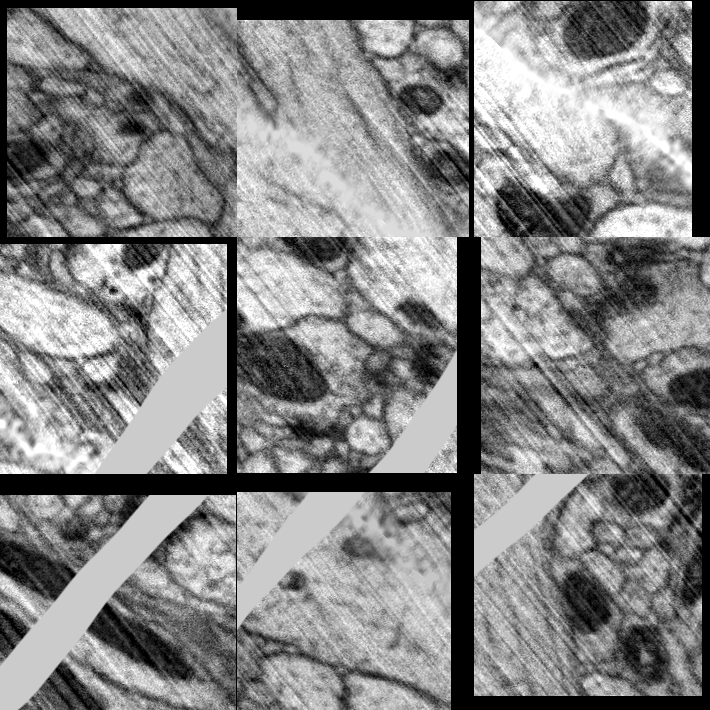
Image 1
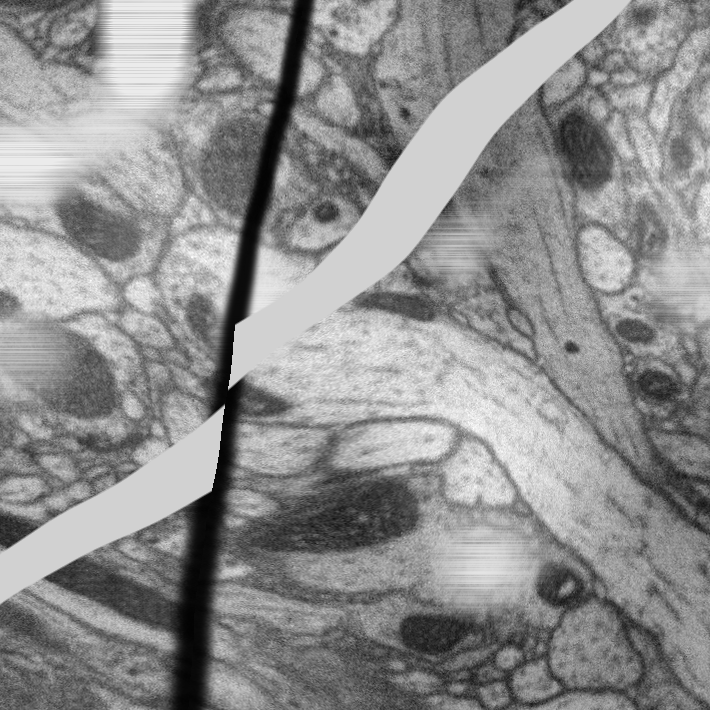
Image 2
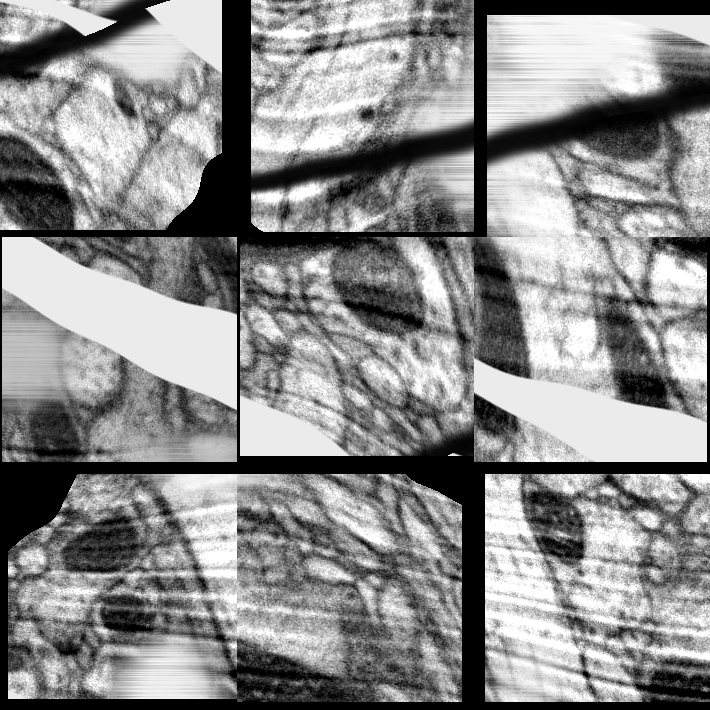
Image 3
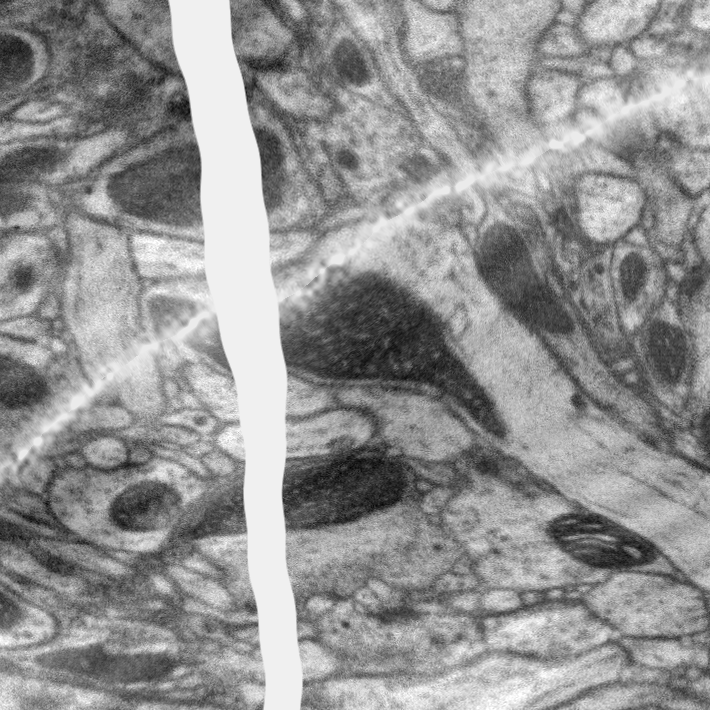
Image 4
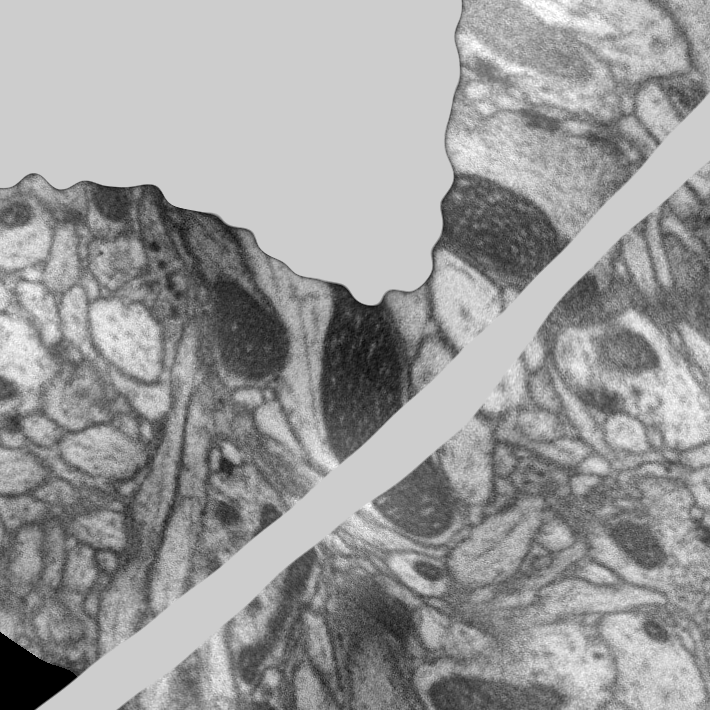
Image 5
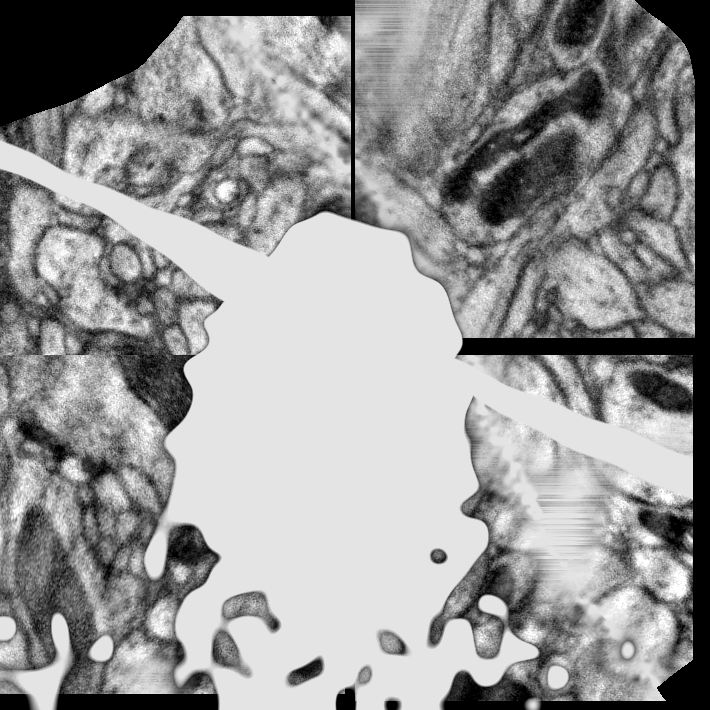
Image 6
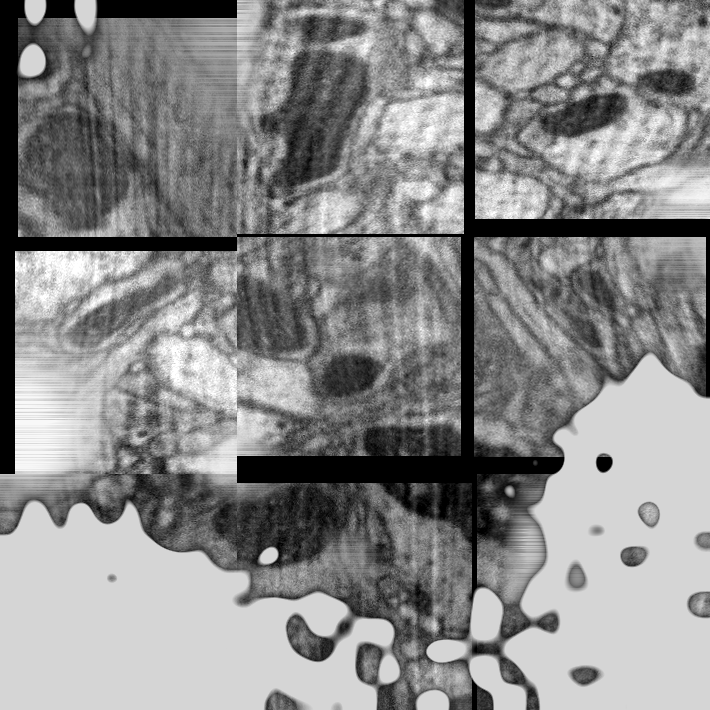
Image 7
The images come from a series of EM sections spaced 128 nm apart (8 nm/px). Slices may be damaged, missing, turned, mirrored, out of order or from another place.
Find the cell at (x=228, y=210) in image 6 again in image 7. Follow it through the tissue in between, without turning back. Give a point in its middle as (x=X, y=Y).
(x=138, y=420)

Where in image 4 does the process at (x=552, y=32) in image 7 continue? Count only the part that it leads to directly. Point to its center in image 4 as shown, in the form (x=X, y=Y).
(x=616, y=16)

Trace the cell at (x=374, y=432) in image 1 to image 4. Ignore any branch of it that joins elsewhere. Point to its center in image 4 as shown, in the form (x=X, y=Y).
(x=108, y=454)

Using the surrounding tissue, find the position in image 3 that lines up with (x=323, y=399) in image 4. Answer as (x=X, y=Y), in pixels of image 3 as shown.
(x=676, y=346)

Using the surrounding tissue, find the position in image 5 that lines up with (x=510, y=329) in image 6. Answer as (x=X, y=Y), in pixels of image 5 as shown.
(x=181, y=404)

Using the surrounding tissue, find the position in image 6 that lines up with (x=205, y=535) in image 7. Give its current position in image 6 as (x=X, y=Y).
(x=115, y=354)

